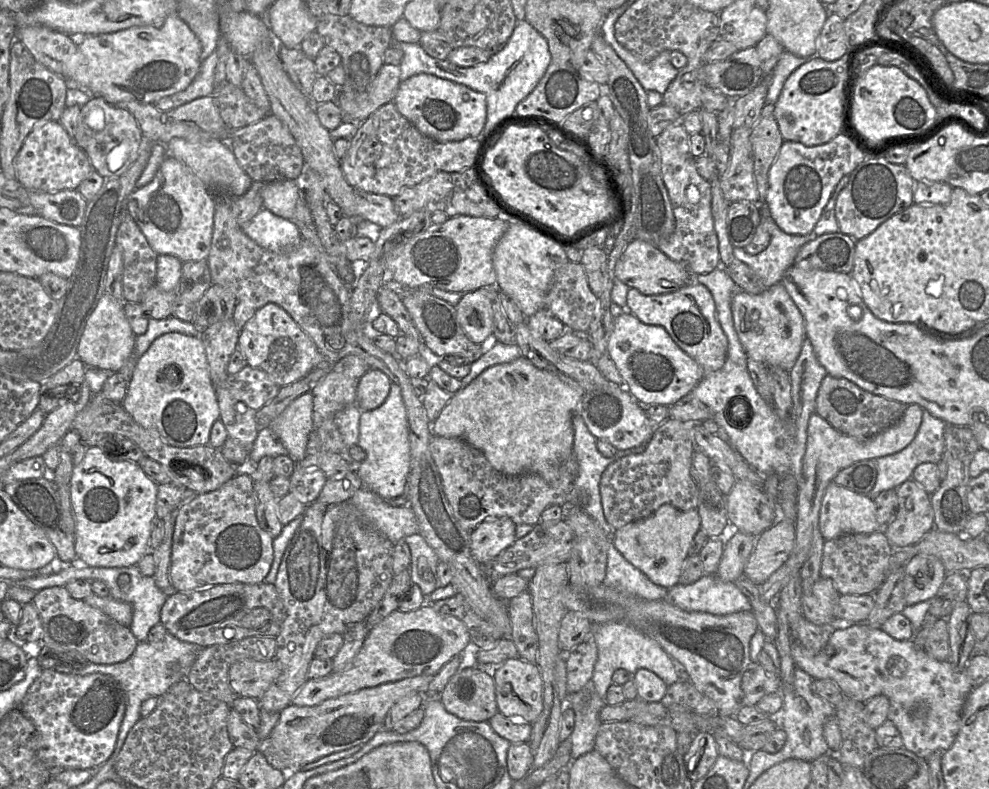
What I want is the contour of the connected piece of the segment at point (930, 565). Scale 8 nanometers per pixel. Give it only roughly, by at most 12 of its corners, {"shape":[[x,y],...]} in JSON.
{"shape":[[935,556],[904,565],[907,606],[933,599],[947,572]]}

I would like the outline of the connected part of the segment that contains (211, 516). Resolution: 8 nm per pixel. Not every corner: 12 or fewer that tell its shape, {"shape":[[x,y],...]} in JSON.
{"shape":[[239,472],[179,507],[177,592],[261,583],[273,540]]}

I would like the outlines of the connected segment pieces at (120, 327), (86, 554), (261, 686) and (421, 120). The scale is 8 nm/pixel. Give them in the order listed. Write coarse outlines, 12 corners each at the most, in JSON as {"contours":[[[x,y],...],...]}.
{"contours":[[[108,293],[81,336],[77,358],[117,373],[135,338],[124,304]],[[87,447],[72,469],[77,563],[137,565],[158,484]],[[243,659],[229,669],[231,689],[259,700],[280,675],[275,659]],[[430,74],[393,103],[438,142],[479,138],[485,94]]]}

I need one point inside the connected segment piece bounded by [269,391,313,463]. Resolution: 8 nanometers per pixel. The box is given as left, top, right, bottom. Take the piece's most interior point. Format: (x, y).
(292, 427)

